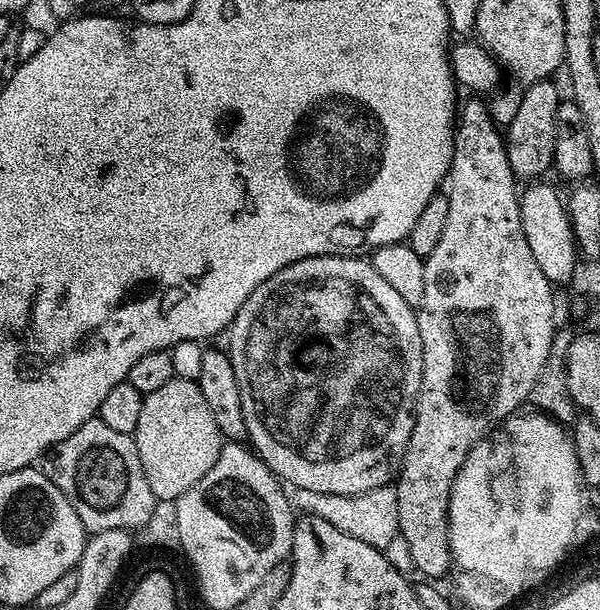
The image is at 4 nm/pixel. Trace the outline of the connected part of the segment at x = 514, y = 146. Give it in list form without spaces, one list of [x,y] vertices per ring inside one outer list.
[[[543,80],[534,82],[530,86],[525,87],[521,91],[518,107],[516,108],[516,116],[512,116],[509,126],[505,127],[504,137],[506,139],[506,155],[508,156],[508,164],[512,164],[512,172],[515,179],[530,178],[526,180],[538,180],[542,173],[548,171],[554,165],[554,145],[556,144],[556,112],[558,111],[558,103],[560,95],[558,90],[553,86],[553,81]]]

